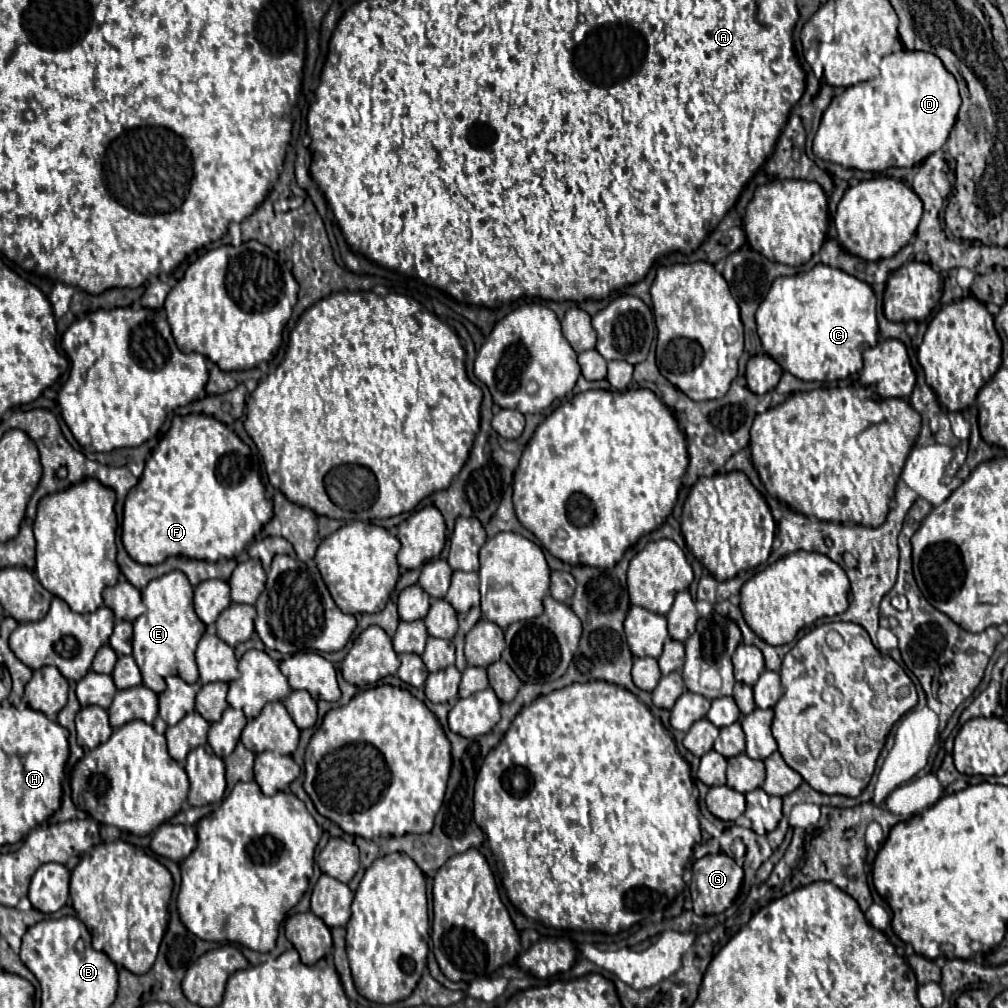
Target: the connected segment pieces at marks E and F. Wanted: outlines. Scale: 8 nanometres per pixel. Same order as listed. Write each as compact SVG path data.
M171 571L153 579L143 591L147 613L133 623L133 657L141 669L143 685L153 693L165 691L165 677L177 675L187 683L197 683L199 671L195 663L195 647L205 633L205 623L193 611L193 585L181 571Z
M175 417L149 457L139 483L127 493L125 499L121 543L129 557L141 565L159 565L171 555L219 561L243 553L245 547L255 539L255 533L273 519L273 503L265 497L259 471L257 467L251 467L249 455L251 449L237 437L237 433L215 417Z

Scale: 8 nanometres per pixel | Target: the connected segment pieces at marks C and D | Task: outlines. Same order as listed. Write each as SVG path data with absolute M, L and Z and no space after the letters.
M819 263L807 273L773 281L755 313L757 335L765 353L801 381L847 379L863 367L863 351L879 341L875 305L875 293L865 281Z
M903 49L883 57L879 69L879 77L851 85L841 95L833 97L821 117L821 125L813 141L813 153L819 159L837 163L845 169L879 173L889 167L913 167L945 145L953 129L961 97L955 77L945 69L941 59L925 51Z

